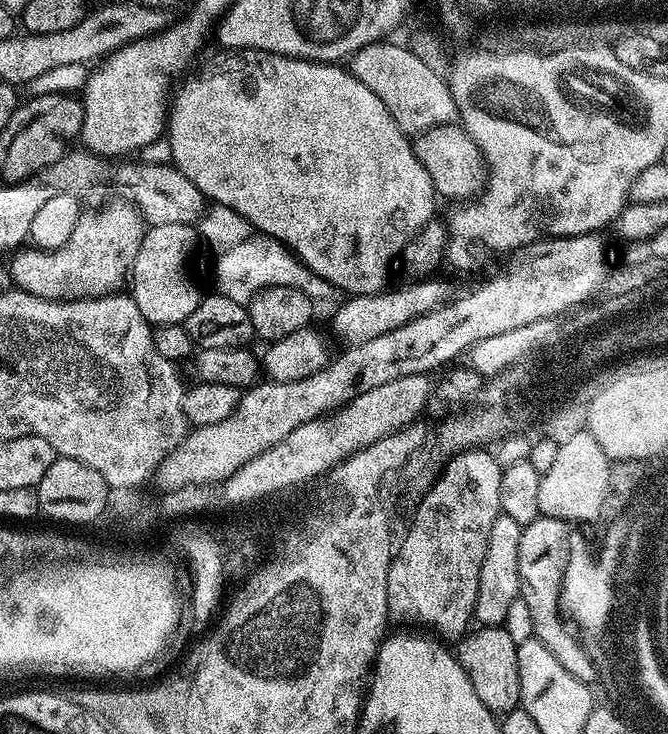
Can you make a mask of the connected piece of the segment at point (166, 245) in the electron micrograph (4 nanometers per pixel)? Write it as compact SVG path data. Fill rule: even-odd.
M153 224L145 231L130 273L130 295L149 324L183 324L199 306L202 292L188 281L188 259L196 240L197 229L190 224Z

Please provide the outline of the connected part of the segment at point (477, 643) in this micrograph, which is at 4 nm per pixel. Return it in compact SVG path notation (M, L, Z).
M480 626L475 630L461 636L455 645L456 661L462 666L462 670L466 670L466 678L470 678L470 686L474 686L474 694L482 698L482 706L489 708L493 714L513 712L520 707L518 650L514 638L506 634L503 626L495 628Z

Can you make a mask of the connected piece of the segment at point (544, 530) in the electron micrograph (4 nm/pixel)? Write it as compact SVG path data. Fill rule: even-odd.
M539 516L534 522L523 525L524 533L518 542L518 574L520 575L520 596L534 617L534 636L574 674L582 683L591 685L597 679L597 670L578 639L575 631L568 632L569 625L560 610L560 594L565 587L564 575L568 572L568 560L573 541L568 538L569 521Z

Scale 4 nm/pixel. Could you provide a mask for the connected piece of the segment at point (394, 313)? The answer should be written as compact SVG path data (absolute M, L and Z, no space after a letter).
M420 278L412 282L416 284L404 284L401 288L389 287L374 296L348 296L345 304L332 316L333 334L341 340L341 345L351 346L370 342L370 338L378 338L378 334L398 330L398 326L419 316L425 316L433 308L440 307L446 300L444 284L436 279Z

